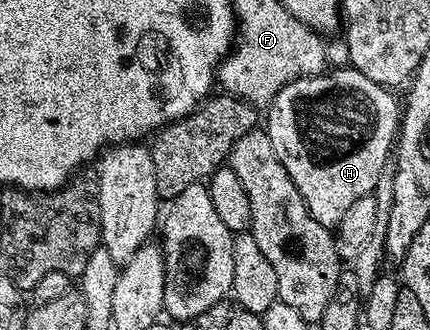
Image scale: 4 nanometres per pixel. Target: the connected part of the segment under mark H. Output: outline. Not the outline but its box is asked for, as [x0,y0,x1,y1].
[264,67,400,228]

